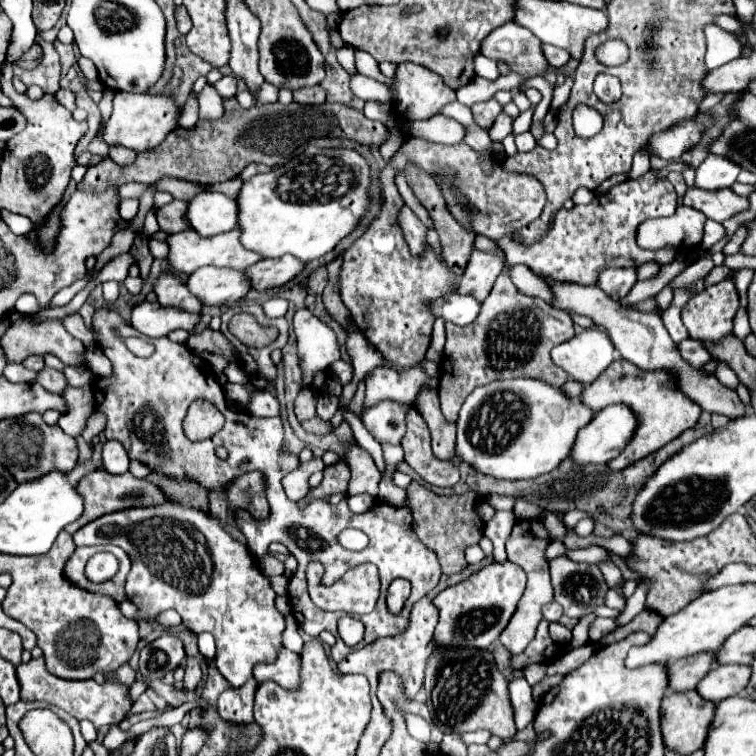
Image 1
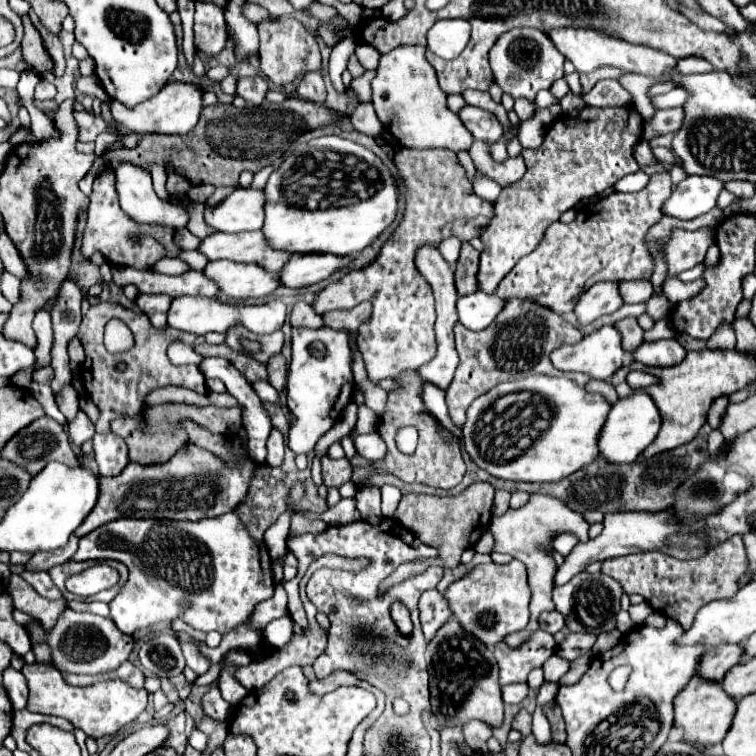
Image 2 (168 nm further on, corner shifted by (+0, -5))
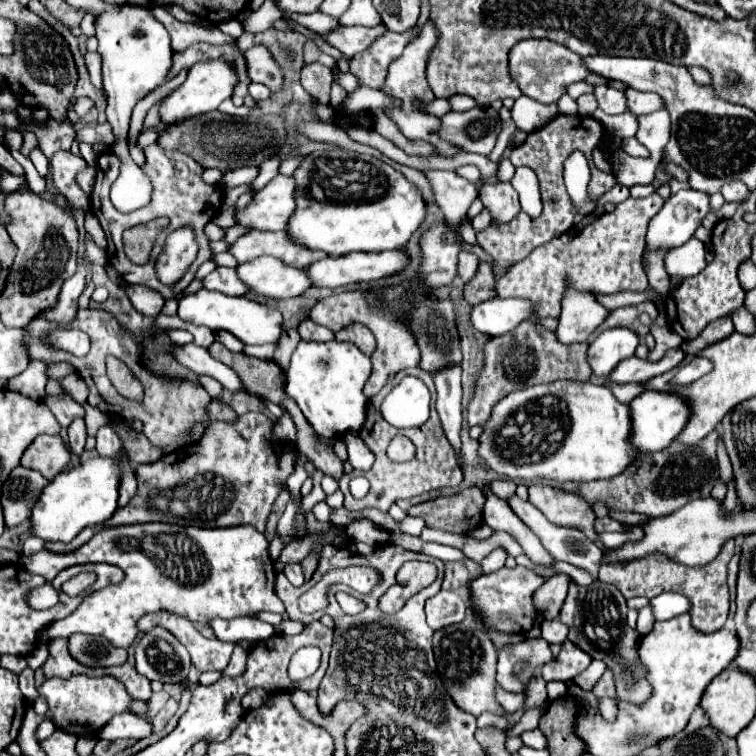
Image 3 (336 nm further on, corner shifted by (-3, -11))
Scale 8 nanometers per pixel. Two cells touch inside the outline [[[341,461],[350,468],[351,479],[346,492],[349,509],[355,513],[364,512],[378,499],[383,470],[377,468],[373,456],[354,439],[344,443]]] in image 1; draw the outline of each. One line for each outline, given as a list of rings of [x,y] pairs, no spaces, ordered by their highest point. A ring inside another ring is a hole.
[[[352,439],[349,443],[344,443],[341,461],[347,463],[350,468],[351,479],[346,492],[347,496],[368,493],[377,500],[383,470],[377,468],[373,456]]]
[[[361,493],[347,497],[349,509],[355,513],[368,510],[368,508],[371,507],[375,501],[374,497],[371,497],[371,495],[368,495],[368,493]]]

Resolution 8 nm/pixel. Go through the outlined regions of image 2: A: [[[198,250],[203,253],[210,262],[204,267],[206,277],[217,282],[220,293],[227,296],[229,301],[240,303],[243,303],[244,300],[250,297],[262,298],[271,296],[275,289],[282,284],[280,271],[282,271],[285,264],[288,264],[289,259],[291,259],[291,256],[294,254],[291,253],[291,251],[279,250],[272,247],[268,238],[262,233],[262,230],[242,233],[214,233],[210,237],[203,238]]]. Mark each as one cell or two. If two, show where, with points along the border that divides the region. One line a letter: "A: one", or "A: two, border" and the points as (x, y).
A: two, border (210, 262), (217, 259), (256, 262), (269, 270), (279, 272)

